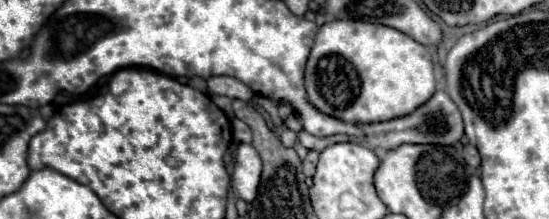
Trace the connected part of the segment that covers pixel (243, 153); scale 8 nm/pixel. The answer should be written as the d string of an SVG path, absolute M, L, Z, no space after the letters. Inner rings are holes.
M242 143L236 151L236 163L234 163L234 175L232 175L232 185L240 199L248 203L256 199L260 173L262 173L260 155L252 145Z

